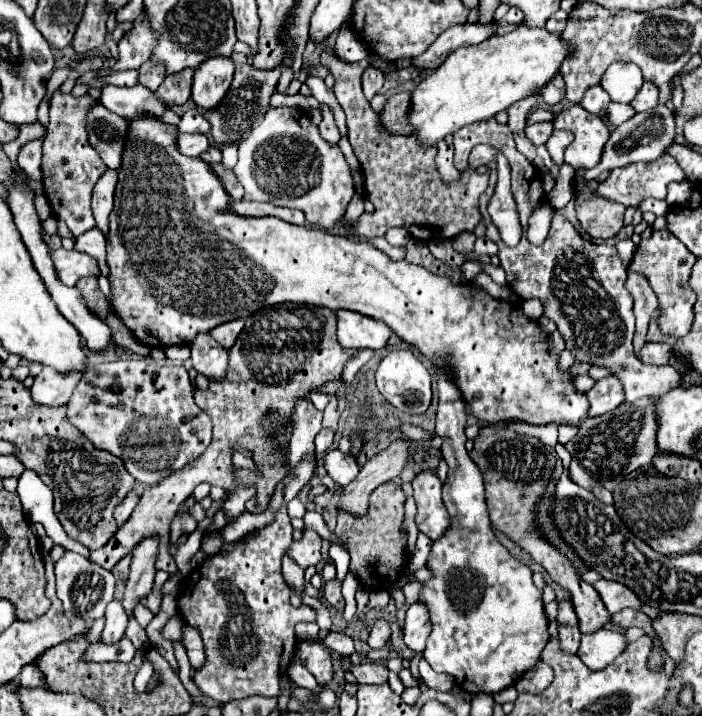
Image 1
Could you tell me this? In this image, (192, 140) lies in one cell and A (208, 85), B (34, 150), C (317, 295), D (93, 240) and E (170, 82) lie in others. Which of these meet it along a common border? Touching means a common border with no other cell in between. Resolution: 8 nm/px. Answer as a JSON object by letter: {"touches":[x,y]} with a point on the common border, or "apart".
{"A":"apart","B":"apart","C":{"touches":[181,151]},"D":"apart","E":"apart"}

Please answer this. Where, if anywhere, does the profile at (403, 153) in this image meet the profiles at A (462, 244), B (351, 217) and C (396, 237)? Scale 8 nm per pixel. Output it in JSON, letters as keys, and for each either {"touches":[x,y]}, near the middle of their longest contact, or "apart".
{"A":{"touches":[460,232]},"B":{"touches":[358,220]},"C":{"touches":[399,226]}}

